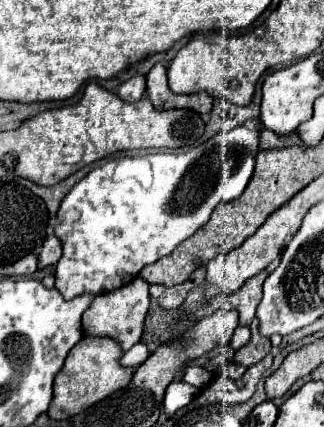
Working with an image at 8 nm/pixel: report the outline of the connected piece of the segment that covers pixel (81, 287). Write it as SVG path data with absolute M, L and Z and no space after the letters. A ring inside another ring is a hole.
M238 126L218 134L186 154L146 154L134 158L114 158L84 176L62 200L58 218L64 222L56 228L56 236L64 242L64 254L56 264L56 288L72 300L86 292L104 294L132 282L138 272L170 254L180 242L200 230L214 206L236 200L252 178L254 158L258 154L258 132Z

